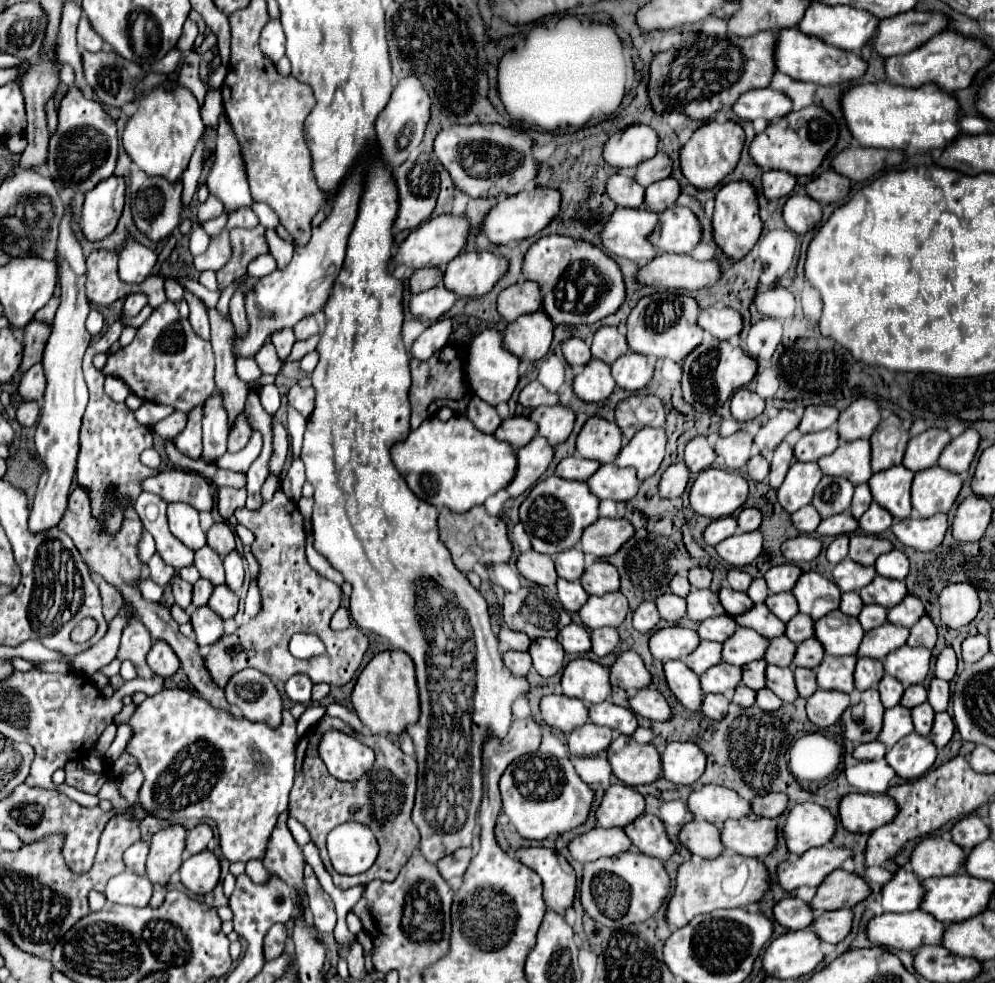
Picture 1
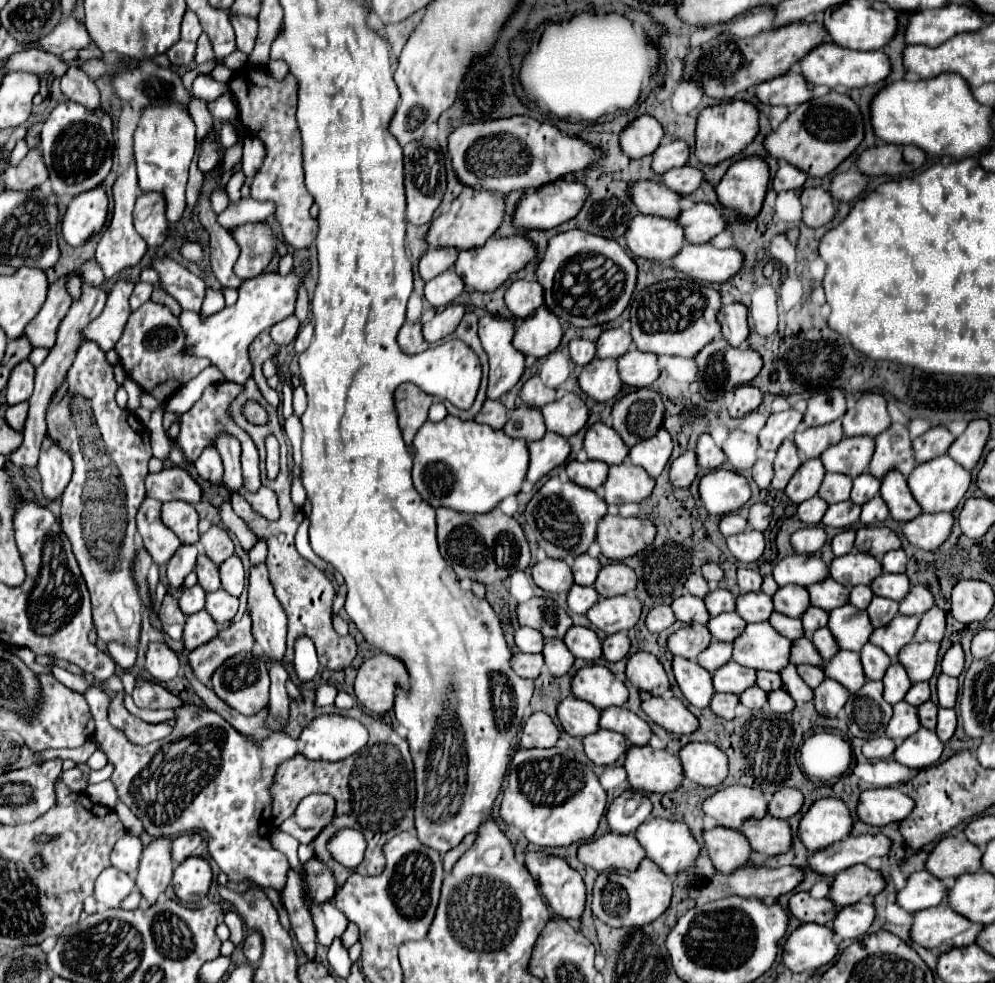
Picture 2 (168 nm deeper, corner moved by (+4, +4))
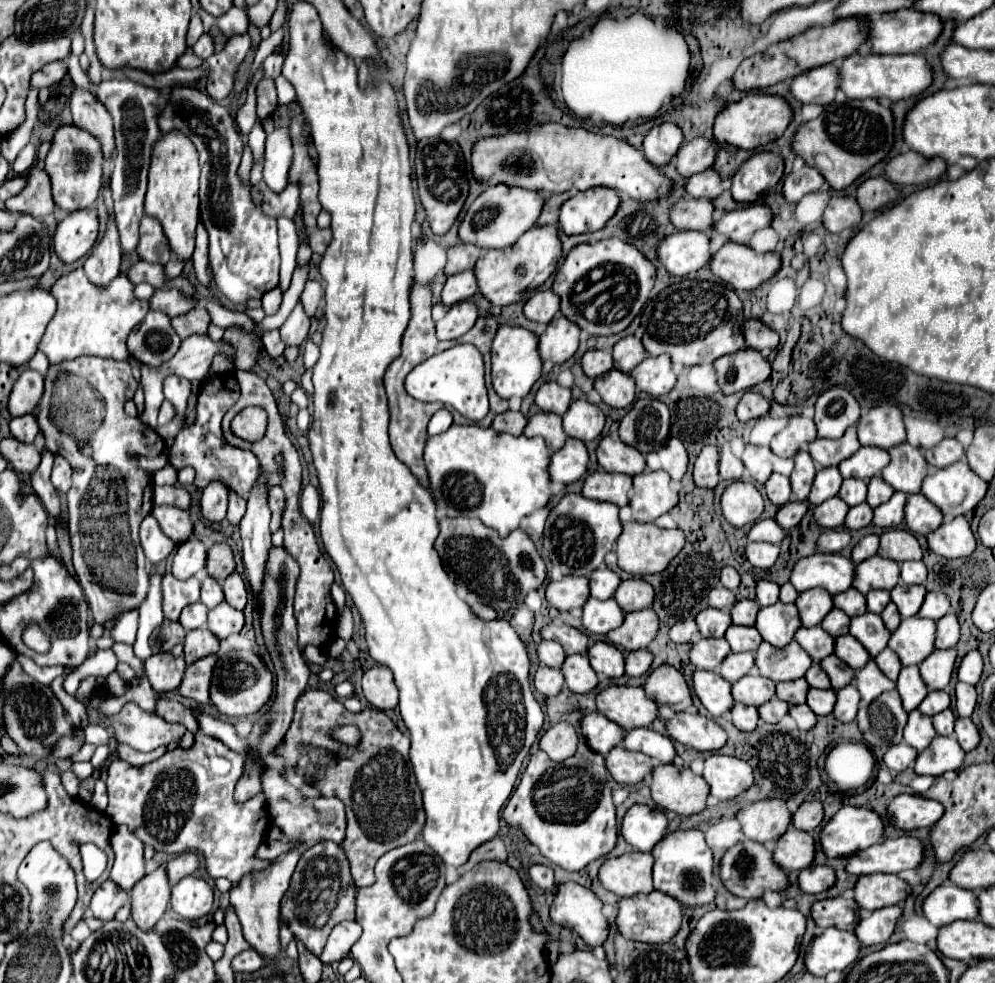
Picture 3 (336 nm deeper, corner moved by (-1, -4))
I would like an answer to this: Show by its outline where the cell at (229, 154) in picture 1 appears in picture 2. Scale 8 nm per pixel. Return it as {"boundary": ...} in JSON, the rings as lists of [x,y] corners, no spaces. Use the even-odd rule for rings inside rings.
{"boundary":[[[229,93],[221,95],[221,97],[217,99],[217,103],[211,103],[211,105],[209,105],[209,111],[211,111],[211,115],[213,115],[215,121],[221,121],[221,123],[223,123],[223,121],[233,121],[233,123],[235,123],[237,105],[233,103],[233,99],[231,99]]]}

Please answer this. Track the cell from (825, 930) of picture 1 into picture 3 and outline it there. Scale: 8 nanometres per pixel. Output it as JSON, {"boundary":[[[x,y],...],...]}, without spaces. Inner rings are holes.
{"boundary":[[[900,905],[882,907],[882,909],[874,911],[874,913],[866,913],[858,921],[858,925],[854,929],[854,935],[866,947],[880,945],[880,943],[888,941],[888,937],[894,933],[894,925],[896,925],[900,915],[902,915],[902,907]]]}

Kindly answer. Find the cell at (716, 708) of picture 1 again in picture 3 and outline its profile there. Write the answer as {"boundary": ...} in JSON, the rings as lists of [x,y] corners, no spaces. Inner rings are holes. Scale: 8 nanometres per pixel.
{"boundary":[[[736,703],[732,709],[730,709],[730,717],[732,717],[732,723],[734,727],[738,727],[740,731],[752,731],[758,723],[758,711],[754,707],[748,707],[748,705],[742,705],[742,703]]]}

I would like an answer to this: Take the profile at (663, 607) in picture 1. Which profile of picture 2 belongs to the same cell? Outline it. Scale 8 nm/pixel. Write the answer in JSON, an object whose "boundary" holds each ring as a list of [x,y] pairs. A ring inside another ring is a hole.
{"boundary":[[[689,593],[683,595],[681,599],[675,599],[671,609],[675,611],[677,619],[683,621],[683,623],[695,623],[695,621],[699,621],[701,625],[707,625],[709,619],[711,619],[711,615],[709,615],[709,611],[705,607],[705,601],[699,599],[699,597],[693,597]]]}

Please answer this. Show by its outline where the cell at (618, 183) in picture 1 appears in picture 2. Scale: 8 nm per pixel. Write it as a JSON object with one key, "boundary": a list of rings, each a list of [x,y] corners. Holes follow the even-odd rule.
{"boundary":[[[653,181],[633,183],[633,187],[629,187],[629,197],[637,203],[639,211],[645,215],[655,215],[665,219],[677,219],[681,215],[679,203],[683,195],[663,187],[661,183]]]}

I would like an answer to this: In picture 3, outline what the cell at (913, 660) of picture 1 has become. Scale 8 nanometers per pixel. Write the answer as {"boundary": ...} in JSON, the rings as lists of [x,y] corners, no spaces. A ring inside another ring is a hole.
{"boundary":[[[936,649],[922,661],[922,665],[918,665],[922,681],[930,691],[944,689],[948,685],[954,661],[956,661],[956,649],[944,649],[944,651]]]}

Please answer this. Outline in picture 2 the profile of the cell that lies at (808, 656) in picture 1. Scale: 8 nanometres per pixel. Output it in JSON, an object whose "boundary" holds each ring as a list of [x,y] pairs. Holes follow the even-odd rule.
{"boundary":[[[827,627],[817,629],[817,631],[813,633],[811,641],[813,641],[813,645],[817,647],[817,651],[821,653],[821,657],[823,657],[825,661],[833,659],[833,655],[835,655],[835,653],[839,653],[839,645],[837,645],[837,641],[835,641],[833,633],[831,633]]]}

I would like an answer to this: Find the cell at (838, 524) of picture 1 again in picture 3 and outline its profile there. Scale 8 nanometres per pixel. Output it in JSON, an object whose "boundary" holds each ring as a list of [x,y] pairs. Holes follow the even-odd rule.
{"boundary":[[[860,503],[856,507],[852,507],[844,519],[844,529],[848,531],[856,531],[856,529],[862,529],[866,525],[870,525],[872,521],[872,509],[868,503]]]}

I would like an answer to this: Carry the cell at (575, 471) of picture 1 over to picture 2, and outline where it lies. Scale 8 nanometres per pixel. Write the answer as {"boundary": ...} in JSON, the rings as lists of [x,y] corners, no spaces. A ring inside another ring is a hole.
{"boundary":[[[571,461],[567,463],[567,475],[573,483],[587,487],[587,489],[599,489],[605,485],[609,473],[609,465],[601,463],[601,461]]]}

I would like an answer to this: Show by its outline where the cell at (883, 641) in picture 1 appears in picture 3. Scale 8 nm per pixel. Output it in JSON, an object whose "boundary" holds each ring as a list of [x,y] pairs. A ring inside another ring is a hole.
{"boundary":[[[908,617],[908,619],[902,619],[900,627],[892,633],[888,647],[900,657],[902,665],[918,665],[934,651],[934,633],[936,633],[934,621],[922,619],[922,617]]]}

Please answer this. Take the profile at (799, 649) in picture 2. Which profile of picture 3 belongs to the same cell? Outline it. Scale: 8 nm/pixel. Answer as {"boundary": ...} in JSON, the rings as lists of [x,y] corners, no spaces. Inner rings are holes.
{"boundary":[[[828,655],[826,659],[822,659],[822,661],[820,661],[820,667],[822,667],[822,669],[826,671],[826,675],[830,677],[832,689],[840,689],[840,687],[848,685],[848,683],[852,681],[852,677],[854,677],[854,671],[852,671],[846,663],[838,661],[836,655]]]}

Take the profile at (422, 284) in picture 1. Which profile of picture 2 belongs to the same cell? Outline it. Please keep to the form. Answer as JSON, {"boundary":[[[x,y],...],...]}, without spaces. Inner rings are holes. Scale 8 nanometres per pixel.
{"boundary":[[[455,247],[429,249],[429,255],[423,255],[419,261],[419,275],[423,277],[423,281],[431,281],[433,277],[451,269],[457,261],[457,255],[459,255],[459,249]]]}

